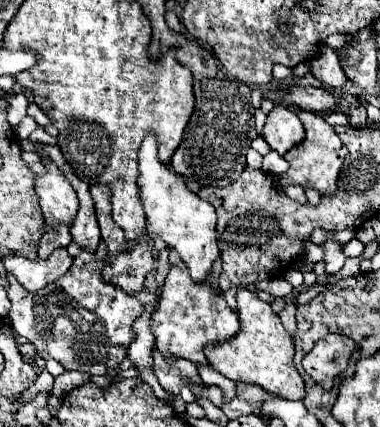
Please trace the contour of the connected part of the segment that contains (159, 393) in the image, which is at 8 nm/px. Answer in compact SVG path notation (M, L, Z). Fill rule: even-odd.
M147 306L145 312L137 318L135 322L135 332L137 332L137 338L131 342L129 346L129 360L133 362L133 368L139 372L139 378L143 382L147 382L155 396L163 402L169 400L167 392L161 388L161 384L157 382L155 374L153 374L153 366L151 366L151 358L153 358L153 344L155 344L155 336L151 334L151 314L153 314L153 306Z

